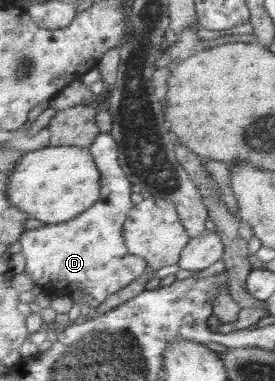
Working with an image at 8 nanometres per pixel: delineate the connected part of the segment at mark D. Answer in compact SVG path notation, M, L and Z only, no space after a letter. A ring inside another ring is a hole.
M101 133L97 142L90 148L94 159L97 160L98 168L102 172L102 196L92 209L81 214L80 217L68 222L61 222L52 226L42 226L35 230L27 230L20 242L23 246L21 251L25 256L26 273L29 274L38 287L45 291L47 296L71 295L76 290L85 290L85 298L81 301L84 308L97 309L109 300L113 294L120 293L126 286L132 285L149 268L149 262L142 257L130 252L126 246L125 225L129 220L130 213L135 207L132 202L133 181L126 174L120 164L120 144L112 133Z

